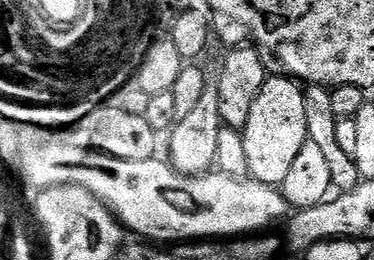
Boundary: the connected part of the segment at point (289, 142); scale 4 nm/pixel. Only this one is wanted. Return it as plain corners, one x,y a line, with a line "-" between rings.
269,76
264,82
258,99
254,99
250,119
242,131
251,176
277,187
283,186
298,151
302,151
302,147
309,141
308,100
304,98
304,89
293,78
279,76

